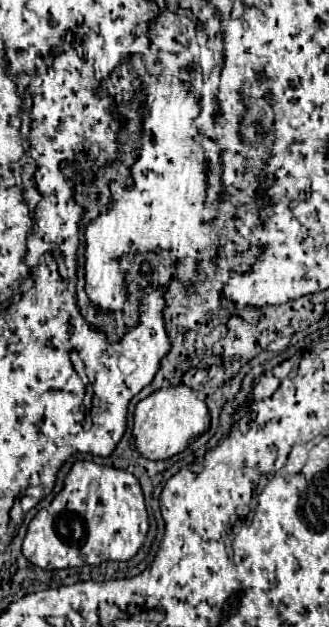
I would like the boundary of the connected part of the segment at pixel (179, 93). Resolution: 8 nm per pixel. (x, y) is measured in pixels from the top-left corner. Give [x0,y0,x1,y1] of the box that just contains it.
[85,53,207,311]

